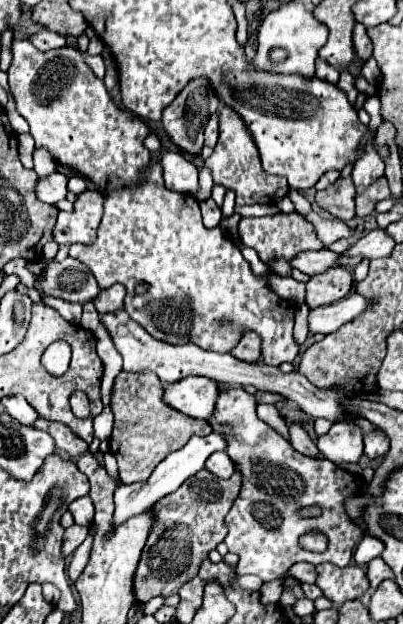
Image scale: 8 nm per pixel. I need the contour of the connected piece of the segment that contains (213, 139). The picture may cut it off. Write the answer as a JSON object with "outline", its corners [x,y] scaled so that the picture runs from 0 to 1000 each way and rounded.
{"outline":[[[529,183],[514,196],[514,205],[509,205],[509,234],[524,234],[533,237],[538,231],[538,215],[543,215],[543,202],[538,202],[538,183]]]}

